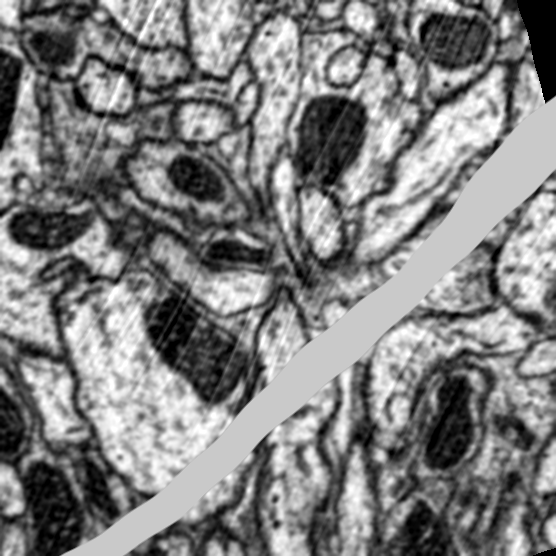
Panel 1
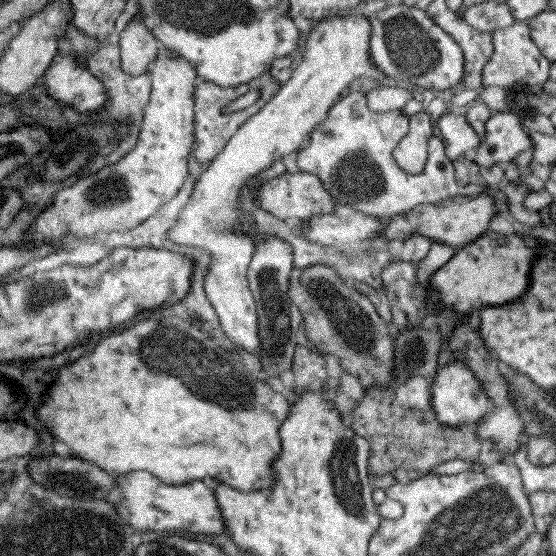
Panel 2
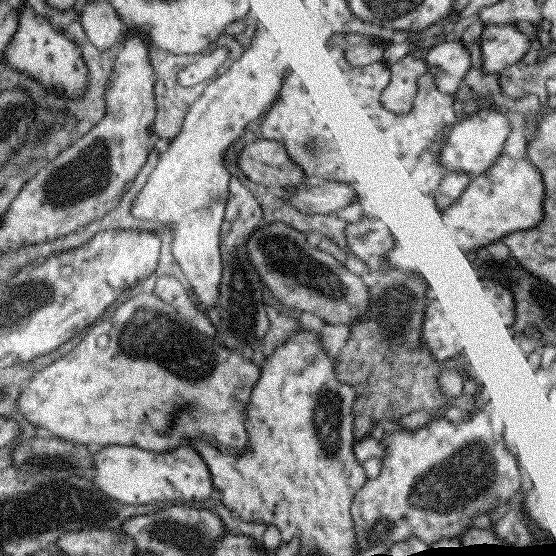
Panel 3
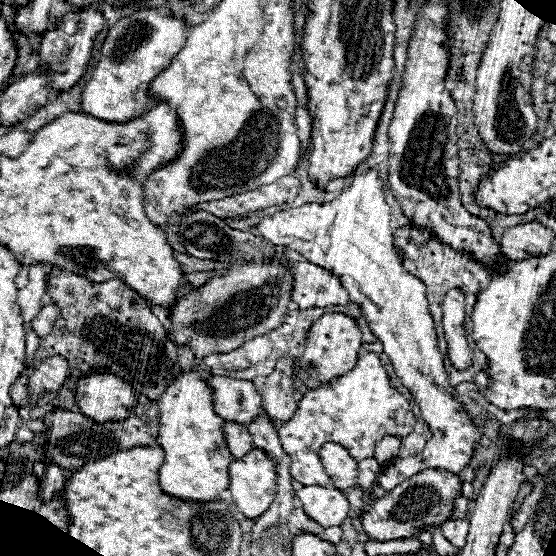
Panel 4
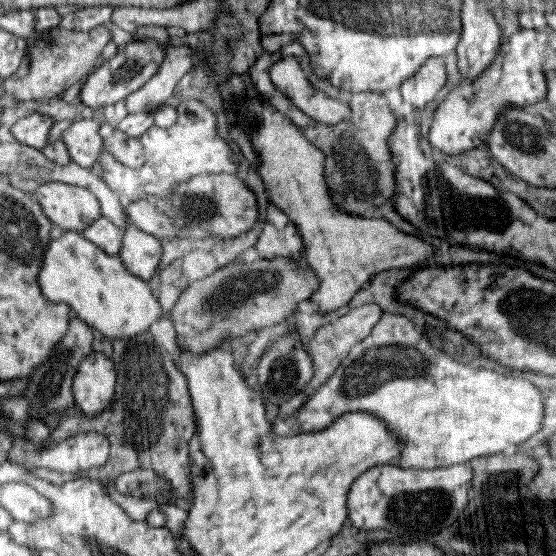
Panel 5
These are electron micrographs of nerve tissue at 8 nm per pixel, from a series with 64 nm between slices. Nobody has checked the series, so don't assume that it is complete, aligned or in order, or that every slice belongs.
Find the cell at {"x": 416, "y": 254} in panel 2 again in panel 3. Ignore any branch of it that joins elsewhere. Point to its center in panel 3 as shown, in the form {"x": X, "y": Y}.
{"x": 424, "y": 179}

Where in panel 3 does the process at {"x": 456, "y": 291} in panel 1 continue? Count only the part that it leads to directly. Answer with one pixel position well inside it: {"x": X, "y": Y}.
{"x": 172, "y": 100}

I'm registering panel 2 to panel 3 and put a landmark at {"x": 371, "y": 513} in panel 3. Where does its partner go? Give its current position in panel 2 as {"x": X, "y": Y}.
{"x": 390, "y": 554}

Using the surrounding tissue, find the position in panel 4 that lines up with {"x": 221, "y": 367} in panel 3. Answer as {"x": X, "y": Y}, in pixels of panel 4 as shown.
{"x": 180, "y": 201}

